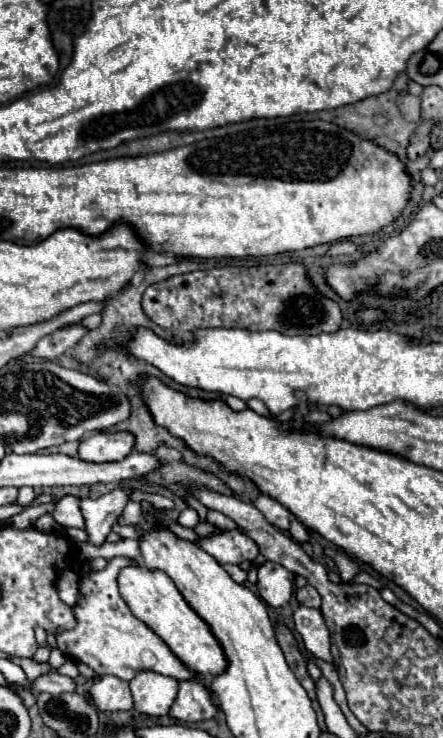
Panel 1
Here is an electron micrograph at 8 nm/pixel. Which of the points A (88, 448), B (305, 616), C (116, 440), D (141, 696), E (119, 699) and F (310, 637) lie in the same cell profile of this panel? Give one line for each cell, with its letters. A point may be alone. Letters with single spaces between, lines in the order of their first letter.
A C
B F
D
E

